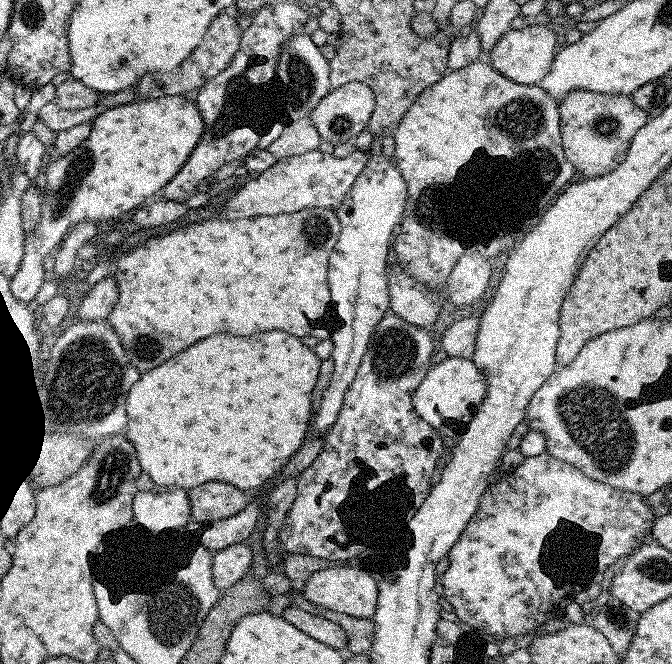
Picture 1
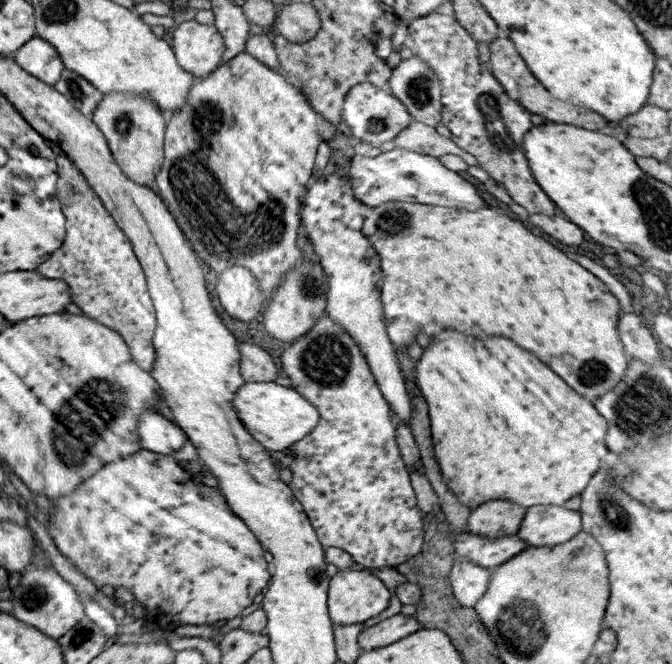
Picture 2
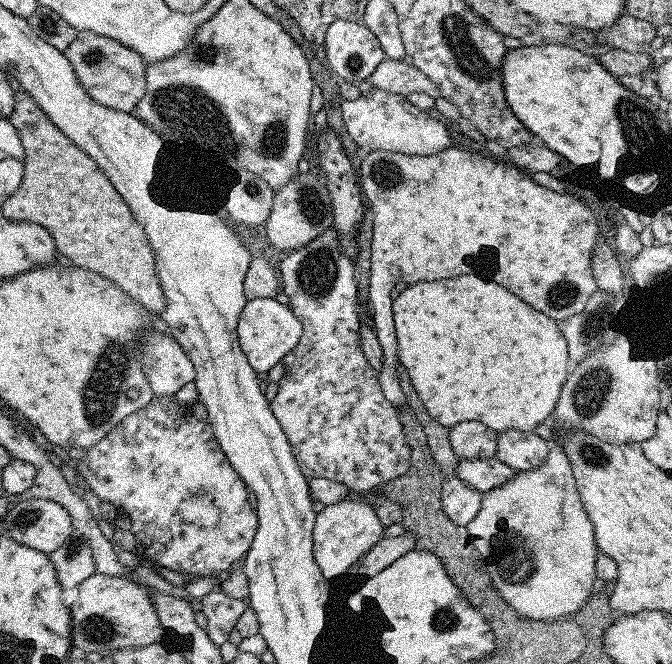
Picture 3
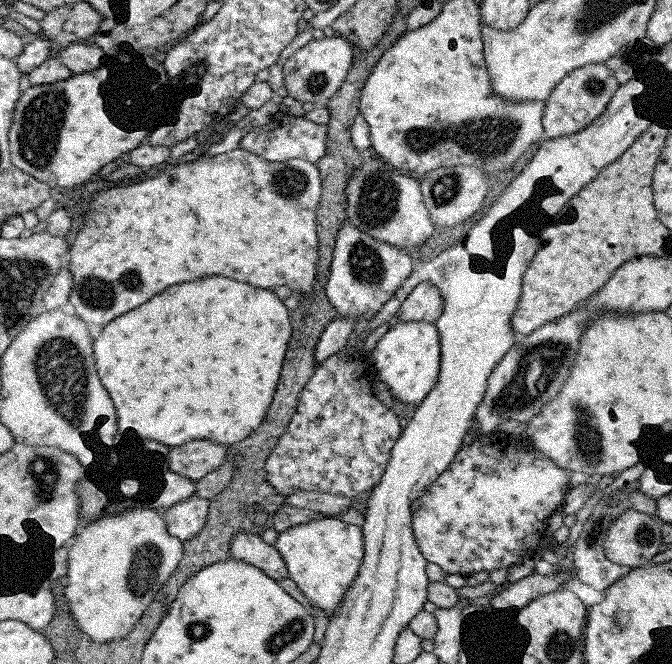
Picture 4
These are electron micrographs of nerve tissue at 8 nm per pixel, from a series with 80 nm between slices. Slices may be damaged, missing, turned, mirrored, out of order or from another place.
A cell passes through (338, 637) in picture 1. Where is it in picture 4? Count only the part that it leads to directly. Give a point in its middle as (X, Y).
(250, 548)

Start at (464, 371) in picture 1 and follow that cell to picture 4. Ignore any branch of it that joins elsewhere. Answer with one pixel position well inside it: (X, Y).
(407, 359)

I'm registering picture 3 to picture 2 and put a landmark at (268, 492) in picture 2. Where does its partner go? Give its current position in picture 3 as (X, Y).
(249, 419)

